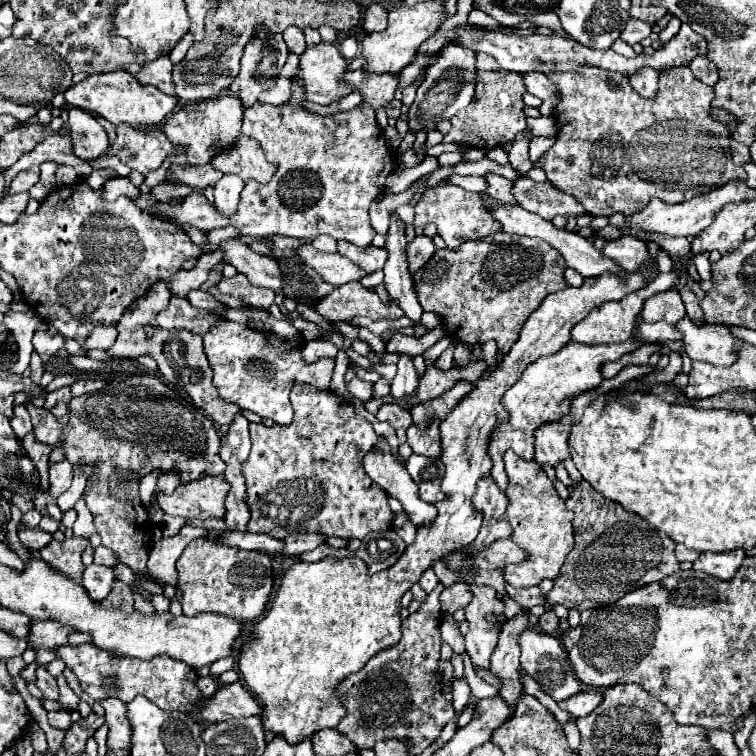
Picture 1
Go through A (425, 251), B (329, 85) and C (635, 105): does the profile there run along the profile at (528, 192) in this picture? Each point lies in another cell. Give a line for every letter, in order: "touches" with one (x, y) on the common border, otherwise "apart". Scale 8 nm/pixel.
A: apart
B: apart
C: touches (567, 194)

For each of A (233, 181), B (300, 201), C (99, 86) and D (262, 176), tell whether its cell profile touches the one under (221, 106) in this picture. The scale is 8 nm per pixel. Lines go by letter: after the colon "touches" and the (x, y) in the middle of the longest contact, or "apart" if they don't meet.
A: apart
B: touches (242, 120)
C: touches (166, 117)
D: touches (232, 143)

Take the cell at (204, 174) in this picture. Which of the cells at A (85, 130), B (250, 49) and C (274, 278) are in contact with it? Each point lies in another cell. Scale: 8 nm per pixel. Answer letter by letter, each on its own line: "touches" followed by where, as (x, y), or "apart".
A: apart
B: apart
C: apart

